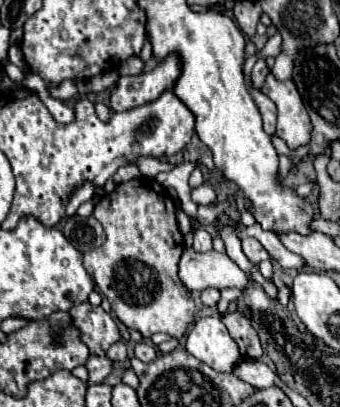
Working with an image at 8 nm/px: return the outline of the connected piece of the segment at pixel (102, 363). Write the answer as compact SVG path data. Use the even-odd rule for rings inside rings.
M92 355L90 359L88 359L88 363L86 363L86 367L88 367L88 371L90 371L90 385L94 385L94 383L102 383L110 373L112 373L112 361L104 355L104 357L96 357L96 355Z

